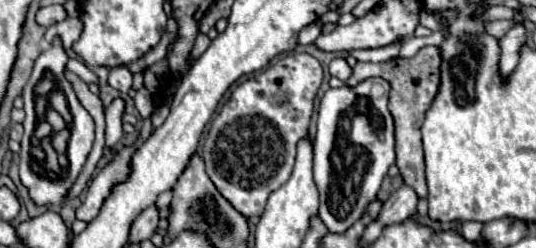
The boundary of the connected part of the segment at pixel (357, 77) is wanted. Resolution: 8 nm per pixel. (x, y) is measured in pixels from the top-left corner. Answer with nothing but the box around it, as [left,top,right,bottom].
[346,47,442,199]

